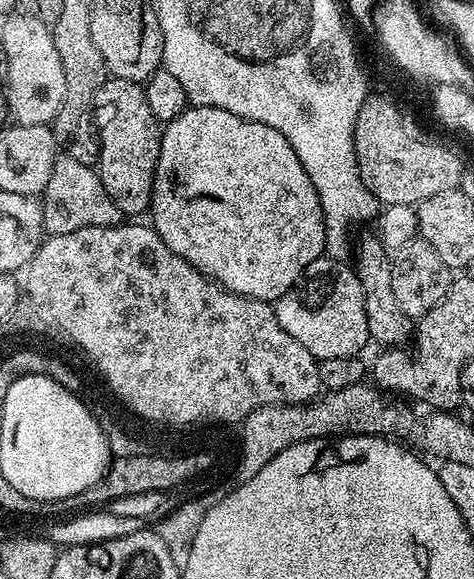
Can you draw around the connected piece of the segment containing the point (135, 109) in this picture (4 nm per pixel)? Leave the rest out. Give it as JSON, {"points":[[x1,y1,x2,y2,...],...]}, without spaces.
{"points":[[117,76,105,79,94,94,94,123,100,142,98,171,106,194,114,198,114,206,128,218,140,218,152,206,152,187,160,153,161,121,154,118,146,102,143,84,135,84]]}

